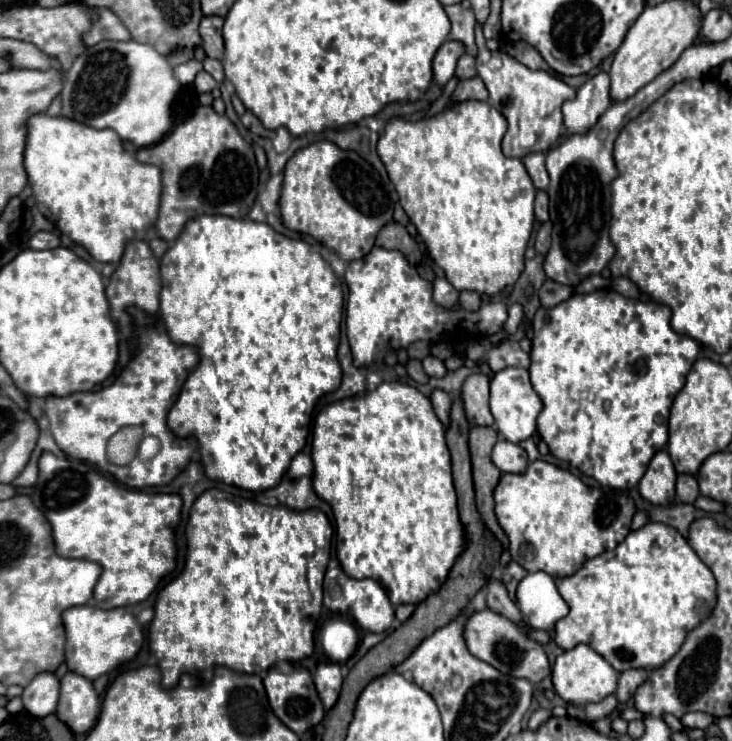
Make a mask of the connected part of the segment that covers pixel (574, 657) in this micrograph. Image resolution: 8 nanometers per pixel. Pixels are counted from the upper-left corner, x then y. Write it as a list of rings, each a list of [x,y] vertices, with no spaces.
[[[577,645],[575,649],[561,653],[553,665],[555,691],[571,705],[599,703],[607,695],[613,695],[617,689],[617,677],[619,673],[609,667],[609,663],[601,655],[597,655],[597,651],[593,651],[589,645]]]

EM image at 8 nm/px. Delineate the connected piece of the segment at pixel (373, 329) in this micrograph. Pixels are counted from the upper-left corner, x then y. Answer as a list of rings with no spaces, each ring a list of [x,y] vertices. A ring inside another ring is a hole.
[[[373,247],[369,255],[365,255],[359,261],[351,261],[345,271],[345,281],[349,287],[349,301],[347,301],[347,339],[353,351],[353,361],[357,367],[373,363],[373,361],[383,361],[385,357],[385,347],[391,345],[393,349],[407,347],[413,341],[431,341],[433,337],[447,333],[447,331],[457,331],[457,333],[497,333],[505,319],[507,319],[507,307],[505,303],[485,303],[477,313],[465,311],[461,305],[453,309],[441,309],[431,301],[431,283],[421,279],[417,269],[407,263],[407,259],[399,251],[385,251],[381,247]]]

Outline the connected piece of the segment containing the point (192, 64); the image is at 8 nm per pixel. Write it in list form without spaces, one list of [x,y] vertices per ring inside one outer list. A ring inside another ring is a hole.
[[[191,59],[191,61],[181,63],[181,65],[177,65],[177,67],[175,67],[175,77],[177,77],[183,85],[189,85],[189,83],[193,83],[195,75],[197,75],[201,69],[203,69],[203,65],[201,65],[199,61]]]

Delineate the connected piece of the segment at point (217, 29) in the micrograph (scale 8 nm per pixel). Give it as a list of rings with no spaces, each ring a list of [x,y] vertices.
[[[203,17],[199,33],[203,39],[203,49],[211,59],[223,59],[223,17]]]

